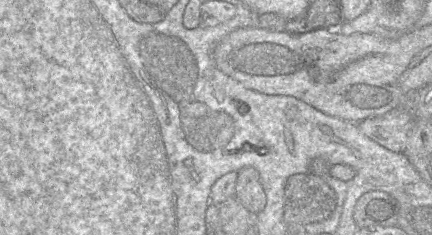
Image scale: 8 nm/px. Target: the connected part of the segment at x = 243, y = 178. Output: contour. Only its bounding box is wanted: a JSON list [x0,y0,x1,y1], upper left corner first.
[235,167,266,215]

